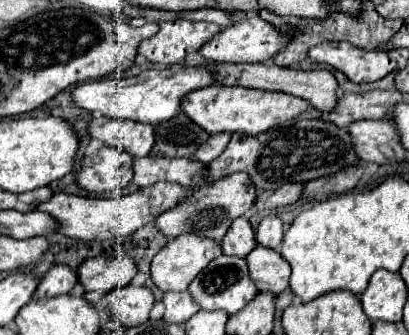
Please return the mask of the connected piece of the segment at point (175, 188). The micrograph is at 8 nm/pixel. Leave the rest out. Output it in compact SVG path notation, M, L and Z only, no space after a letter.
M156 183L152 187L144 187L144 189L138 189L136 193L130 193L130 195L122 195L122 197L112 197L112 199L96 199L96 197L78 197L78 195L68 195L68 193L56 193L50 201L46 203L40 203L40 211L44 213L50 213L52 217L56 217L58 221L58 231L72 237L72 239L82 239L82 241L94 241L94 239L116 239L118 235L120 237L128 237L132 235L134 231L138 231L140 227L144 227L146 223L154 221L160 213L176 207L178 203L182 203L188 195L192 195L192 187L184 187L180 183Z

